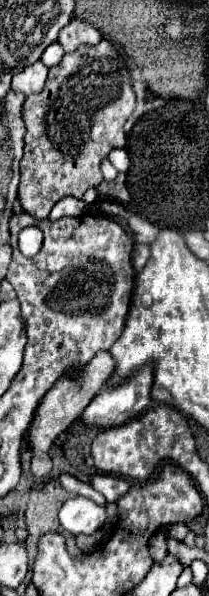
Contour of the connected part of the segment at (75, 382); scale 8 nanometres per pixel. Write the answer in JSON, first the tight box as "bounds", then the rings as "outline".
{"bounds":[30,350,114,478],"outline":[[[102,350],[100,354],[96,354],[82,370],[80,374],[76,376],[62,376],[58,378],[58,382],[48,390],[48,394],[42,398],[36,414],[34,414],[34,420],[30,424],[30,444],[32,444],[32,450],[34,450],[34,458],[32,458],[32,474],[42,478],[42,476],[48,476],[50,470],[52,470],[52,460],[48,456],[48,448],[52,446],[52,442],[56,440],[56,436],[60,432],[64,432],[82,412],[84,408],[90,404],[90,400],[108,384],[110,376],[114,374],[114,358],[108,350]]]}

